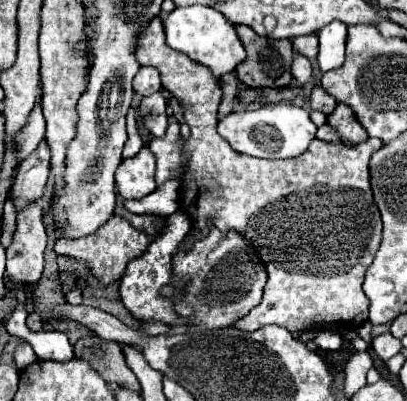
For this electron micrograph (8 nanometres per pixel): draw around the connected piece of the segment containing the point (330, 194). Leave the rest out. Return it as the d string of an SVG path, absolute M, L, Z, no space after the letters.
M155 17L153 21L149 21L149 25L139 33L137 45L135 45L135 57L137 57L139 65L143 65L143 67L151 65L151 67L159 69L159 73L161 73L161 85L163 85L167 91L171 91L171 93L179 99L179 103L183 105L183 111L185 111L187 125L191 127L191 137L189 137L189 139L183 139L183 147L177 143L177 139L181 139L179 129L169 129L169 131L165 133L163 139L157 139L157 137L155 137L155 139L151 139L151 143L149 143L151 153L157 157L157 187L161 187L171 175L177 177L177 179L181 181L181 185L183 185L183 189L181 189L181 191L183 191L183 195L181 195L181 207L187 211L187 215L189 215L191 221L193 221L193 239L191 239L187 245L191 245L195 239L205 237L207 231L209 231L207 221L213 221L215 227L219 227L223 233L235 229L235 231L239 231L241 235L245 235L245 237L253 243L253 247L257 249L257 253L259 253L259 257L263 259L265 269L267 269L267 273L269 273L269 279L267 279L267 285L265 285L263 301L261 301L247 317L239 319L232 327L237 327L237 329L243 331L255 331L255 329L259 329L259 327L263 327L263 325L279 325L279 327L285 327L285 329L291 331L291 333L295 333L295 331L297 331L297 333L303 333L303 331L307 331L307 329L309 329L309 331L335 331L335 329L339 329L339 331L353 331L353 329L359 329L359 327L367 321L367 313L369 313L369 299L365 297L361 285L363 285L363 279L365 279L365 271L367 271L367 267L373 263L373 257L375 257L375 253L377 253L377 249L379 249L379 243L381 243L381 217L379 217L379 209L377 209L377 205L375 205L375 201L373 201L371 185L369 185L369 157L371 157L377 149L381 149L383 143L377 141L377 139L367 139L367 141L363 141L361 145L347 147L347 145L343 145L343 143L327 143L327 141L313 139L311 145L307 147L307 151L305 151L303 155L291 157L291 159L265 161L265 159L255 159L255 157L239 155L239 153L235 153L235 151L229 147L229 143L217 133L217 107L219 107L219 103L221 103L221 85L219 85L219 81L211 75L211 71L209 71L207 67L197 65L197 63L193 63L189 57L185 57L183 53L177 53L177 51L169 49L167 41L165 41L165 29L163 29L163 25L161 25L161 17Z

